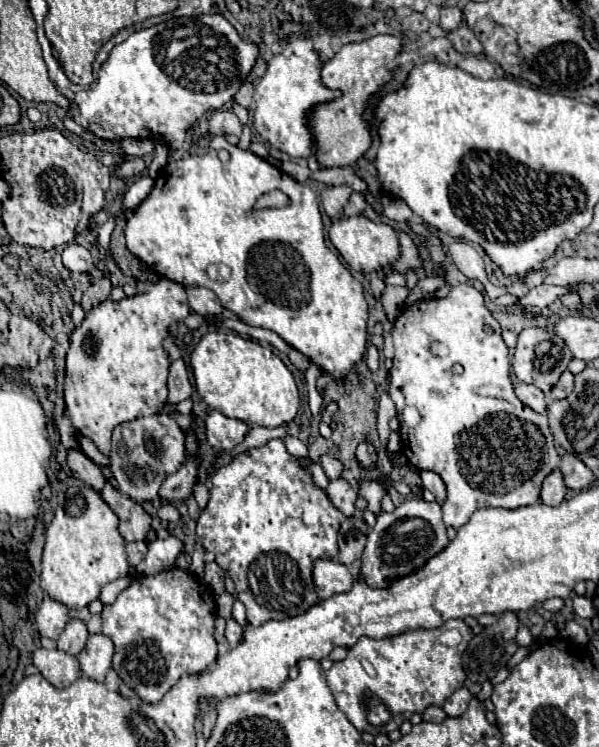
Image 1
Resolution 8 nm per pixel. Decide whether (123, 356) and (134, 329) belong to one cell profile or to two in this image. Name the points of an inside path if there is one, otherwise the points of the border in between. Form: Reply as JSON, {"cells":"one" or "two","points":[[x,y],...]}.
{"cells":"one","points":[[131,356]]}

